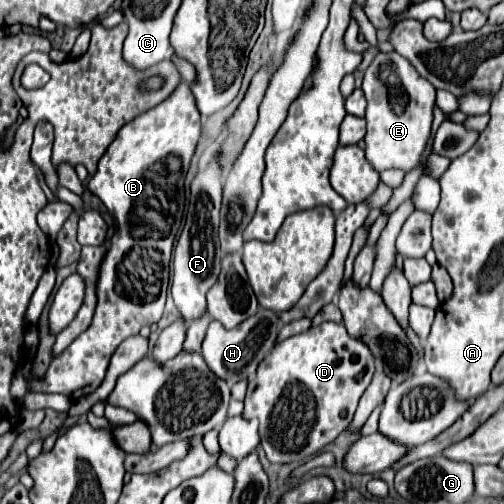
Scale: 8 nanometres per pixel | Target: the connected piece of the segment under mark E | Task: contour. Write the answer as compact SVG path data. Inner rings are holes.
M379 52L363 76L363 92L367 98L367 136L365 154L373 168L401 168L405 172L413 170L425 150L427 138L431 134L433 108L435 108L435 88L429 80L419 76L419 72L397 52Z

